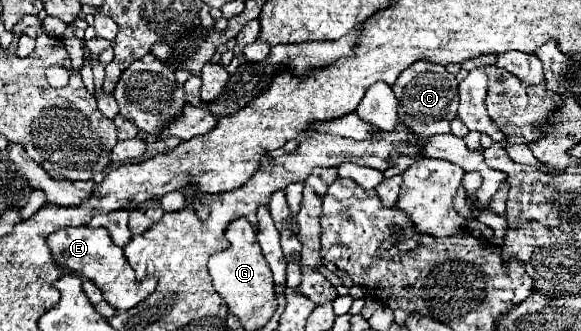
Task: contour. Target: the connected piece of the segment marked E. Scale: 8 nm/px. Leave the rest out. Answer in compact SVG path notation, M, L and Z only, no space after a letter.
M85 225L65 227L65 229L59 229L53 235L49 235L47 245L49 245L55 261L61 267L81 273L85 279L93 281L103 291L107 303L111 303L119 311L139 305L143 299L147 299L155 291L157 279L147 277L143 281L137 281L131 265L127 263L127 257L123 255L123 249L111 241L111 237L107 235L105 229L91 229Z

